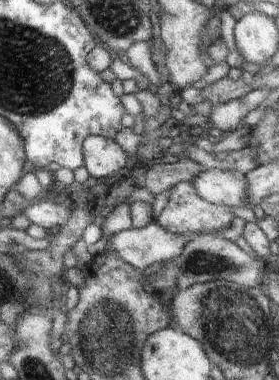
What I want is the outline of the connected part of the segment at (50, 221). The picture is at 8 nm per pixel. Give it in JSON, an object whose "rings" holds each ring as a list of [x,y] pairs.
{"rings":[[[39,200],[22,212],[34,225],[44,227],[49,233],[62,226],[62,223],[69,219],[72,207],[69,203],[57,204],[51,201]]]}

